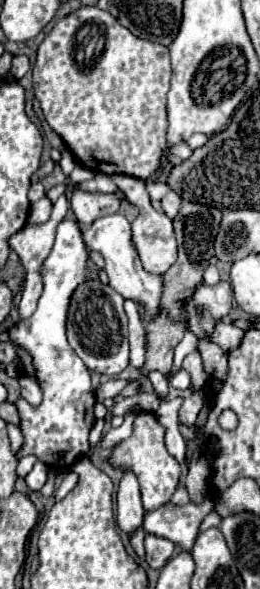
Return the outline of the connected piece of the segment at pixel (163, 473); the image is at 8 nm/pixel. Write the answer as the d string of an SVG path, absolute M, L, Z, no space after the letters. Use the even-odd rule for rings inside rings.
M141 411L133 421L133 435L113 447L110 463L121 467L123 471L133 471L139 485L145 511L159 509L163 503L169 503L171 495L177 489L181 477L181 465L165 449L165 427L157 421L155 413Z

